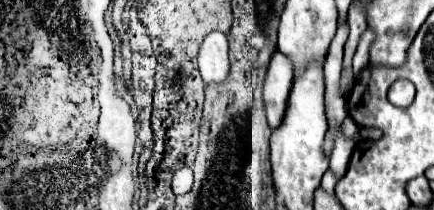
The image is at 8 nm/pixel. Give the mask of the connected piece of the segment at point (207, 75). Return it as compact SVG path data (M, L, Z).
M212 31L210 35L206 35L198 51L198 65L204 85L226 81L230 61L228 61L228 39L224 33Z

